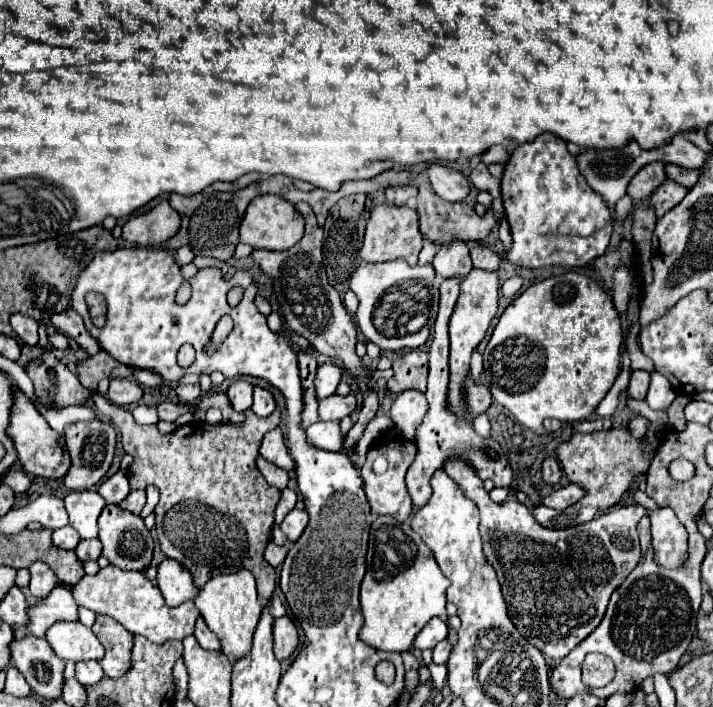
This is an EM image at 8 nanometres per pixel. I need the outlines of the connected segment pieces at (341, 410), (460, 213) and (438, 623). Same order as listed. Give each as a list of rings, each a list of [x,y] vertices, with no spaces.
[[[347,394],[347,396],[327,396],[319,402],[319,416],[321,420],[335,420],[335,418],[343,418],[349,416],[357,406],[355,394]]]
[[[395,172],[395,178],[399,184],[413,184],[419,188],[417,196],[417,214],[419,214],[419,230],[421,234],[433,242],[437,248],[451,244],[451,242],[481,242],[485,236],[491,232],[491,228],[499,224],[499,219],[504,213],[501,198],[493,200],[493,210],[489,210],[485,216],[477,216],[473,206],[465,202],[443,202],[431,188],[429,180],[423,174],[413,174],[413,172]]]
[[[433,618],[415,638],[413,648],[415,650],[425,650],[425,648],[433,648],[437,642],[447,638],[447,624],[441,618]]]

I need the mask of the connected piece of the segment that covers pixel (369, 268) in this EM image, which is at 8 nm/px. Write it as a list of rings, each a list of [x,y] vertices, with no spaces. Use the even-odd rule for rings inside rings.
[[[403,260],[363,264],[351,278],[351,290],[359,298],[357,324],[369,342],[377,344],[381,350],[391,352],[403,348],[419,348],[427,342],[439,308],[439,288],[435,284],[435,270],[431,264],[409,266]],[[417,316],[425,318],[423,328],[419,332],[409,332],[407,324]]]

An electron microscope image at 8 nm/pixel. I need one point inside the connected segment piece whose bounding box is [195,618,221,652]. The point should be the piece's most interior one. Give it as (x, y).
(205, 637)

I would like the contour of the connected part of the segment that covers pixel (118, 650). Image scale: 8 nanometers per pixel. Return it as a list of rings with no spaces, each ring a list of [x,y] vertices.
[[[97,616],[93,624],[93,634],[105,646],[105,658],[99,662],[109,678],[119,680],[131,668],[131,648],[133,648],[133,634],[123,630],[119,622],[113,618]]]

